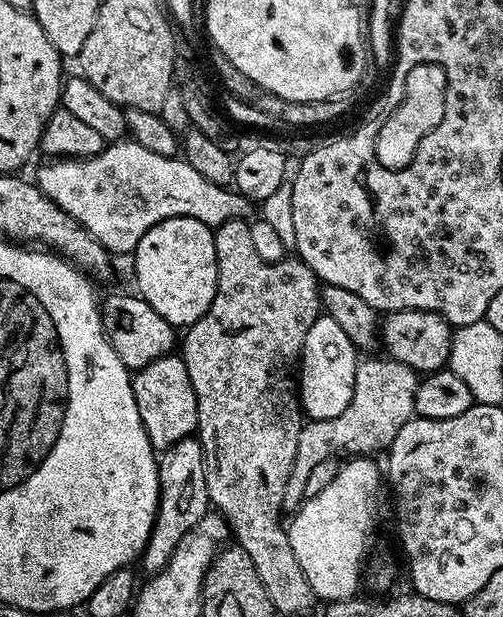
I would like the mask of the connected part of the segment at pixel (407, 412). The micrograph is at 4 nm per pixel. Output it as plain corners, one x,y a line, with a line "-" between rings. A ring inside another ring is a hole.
363,358
358,361
352,401
345,407
345,410
341,411
341,414
328,420
312,420
304,423
299,435
295,465
289,474
289,482
285,486
284,509
295,510
303,503
305,481
309,479
313,466
318,466
321,462
332,458
342,457
342,452
351,452
347,454
375,454
371,452
381,451
380,453
382,453
384,450
390,449
392,442
397,438
397,434
401,434
401,426
405,426
405,422
409,422
415,416
415,395
421,379
420,373
390,358
371,359
375,358

